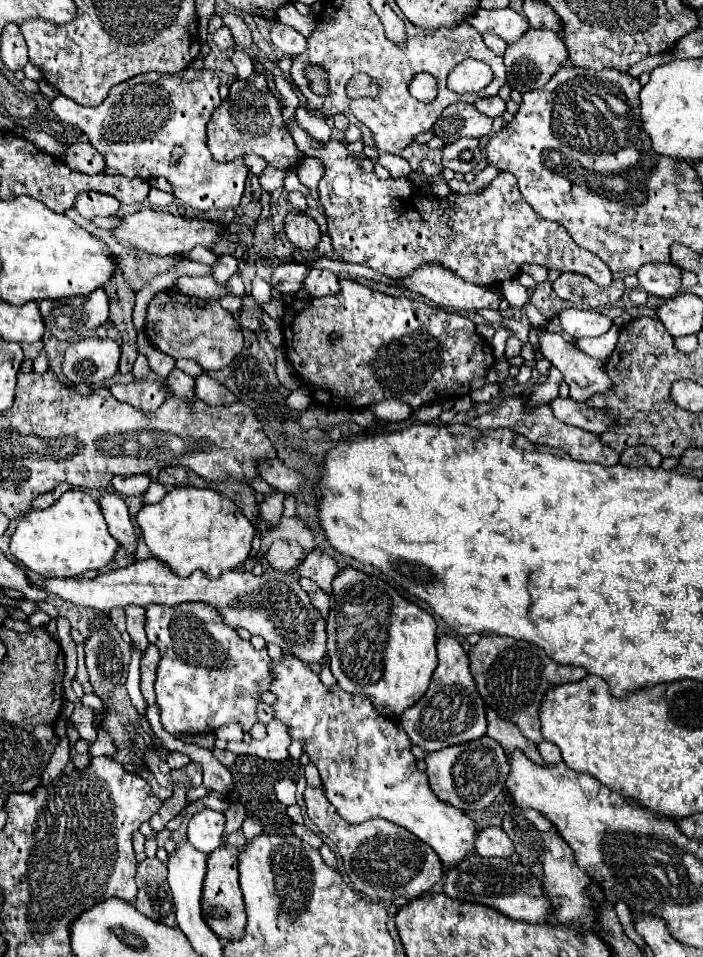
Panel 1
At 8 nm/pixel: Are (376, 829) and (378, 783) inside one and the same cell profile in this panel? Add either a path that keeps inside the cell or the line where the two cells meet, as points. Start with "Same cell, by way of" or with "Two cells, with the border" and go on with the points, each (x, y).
Two cells, with the border (349, 822), (350, 824), (361, 824), (366, 822), (366, 820), (379, 818), (389, 820), (404, 828)

